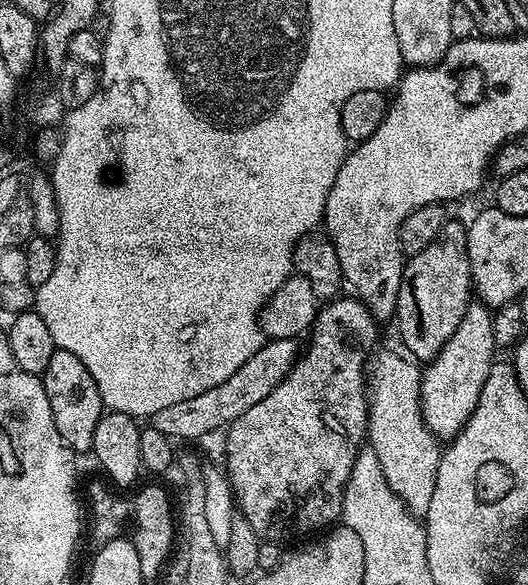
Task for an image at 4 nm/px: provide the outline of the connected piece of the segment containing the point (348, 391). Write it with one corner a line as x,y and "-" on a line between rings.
334,298
318,311
308,337
309,349
304,349
297,365
263,398
230,424
225,436
223,471
233,488
240,515
247,518
251,530
262,541
286,542
292,536
308,537
316,528
325,530
340,517
344,488
357,452
367,440
369,398
367,395
367,353
377,340
378,321
362,300

